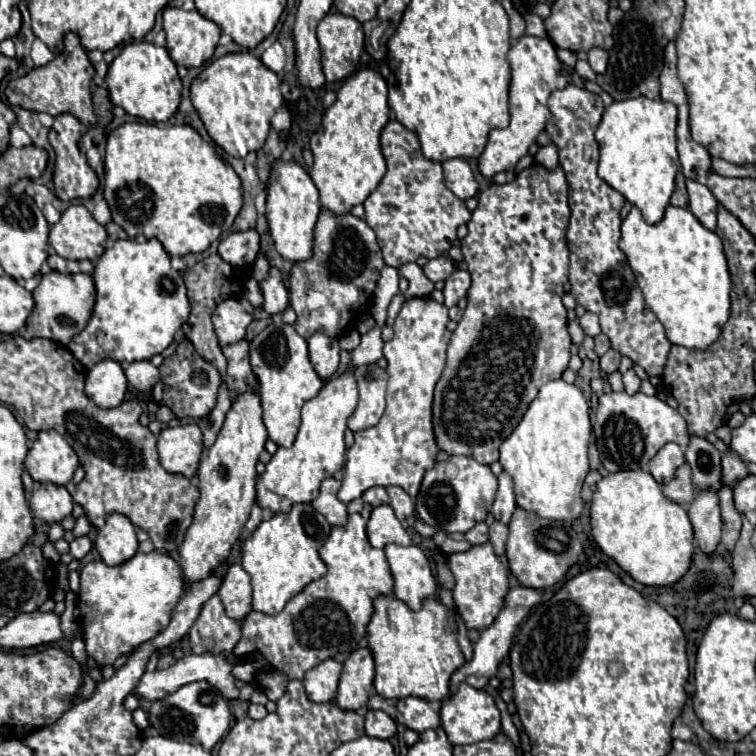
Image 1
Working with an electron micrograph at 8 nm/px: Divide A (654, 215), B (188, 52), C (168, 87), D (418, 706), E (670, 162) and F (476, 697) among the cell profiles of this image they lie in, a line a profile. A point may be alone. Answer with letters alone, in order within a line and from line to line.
A E
B
C
D
F

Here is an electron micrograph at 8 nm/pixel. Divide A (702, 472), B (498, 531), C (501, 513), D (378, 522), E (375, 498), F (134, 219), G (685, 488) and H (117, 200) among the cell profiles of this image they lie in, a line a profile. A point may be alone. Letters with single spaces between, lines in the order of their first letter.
A
B
C
D
E
F H
G

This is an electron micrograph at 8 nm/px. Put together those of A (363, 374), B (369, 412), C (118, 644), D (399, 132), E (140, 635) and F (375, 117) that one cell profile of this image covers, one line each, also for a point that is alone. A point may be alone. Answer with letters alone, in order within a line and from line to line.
A B
C E
D
F

